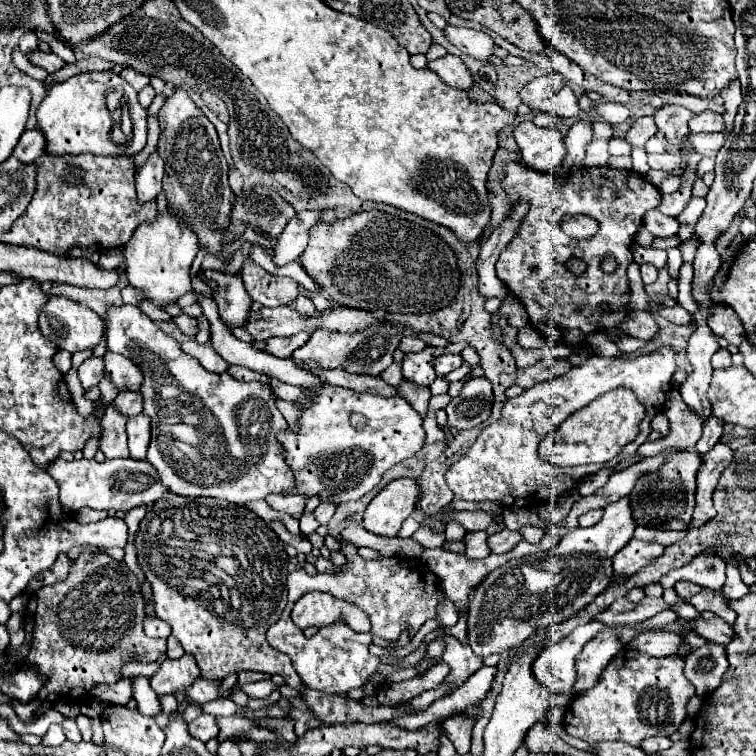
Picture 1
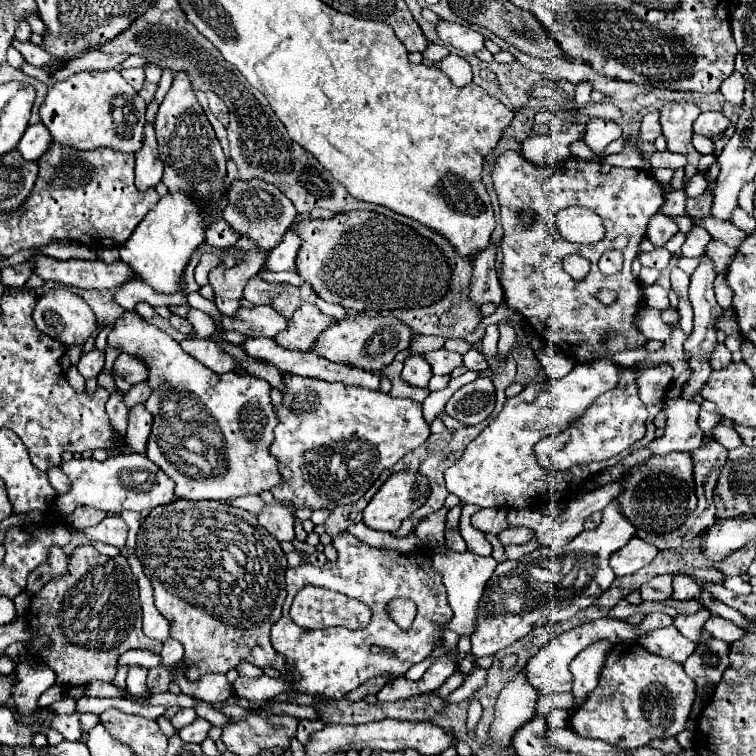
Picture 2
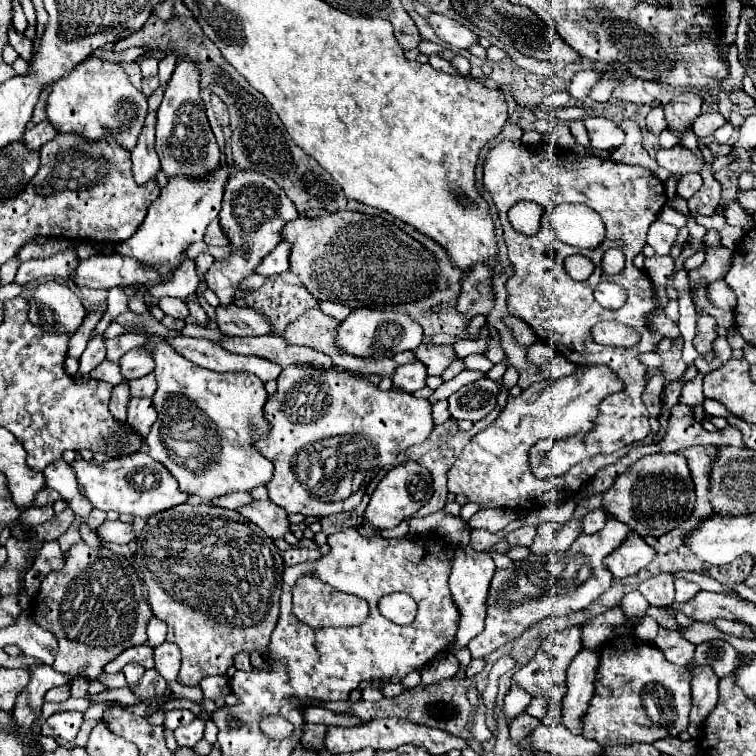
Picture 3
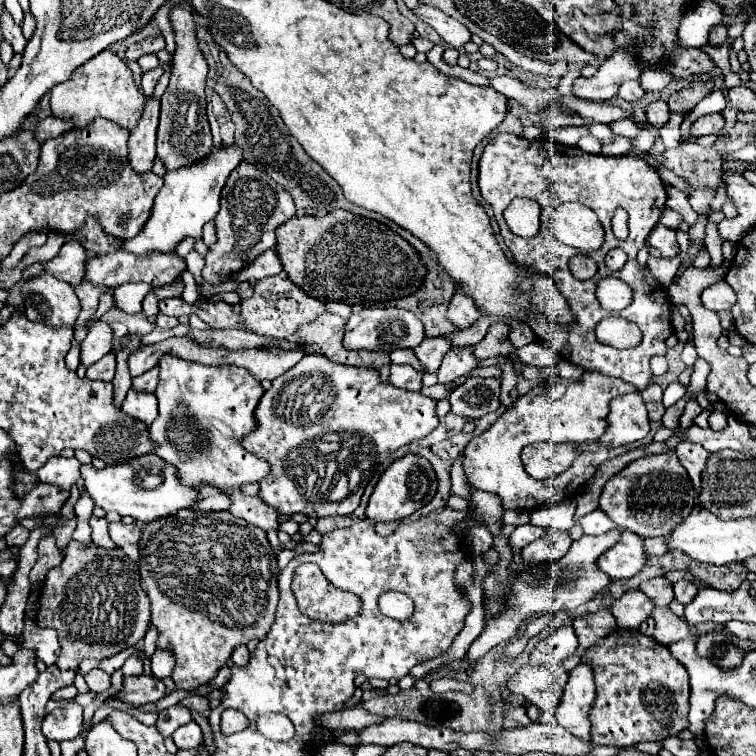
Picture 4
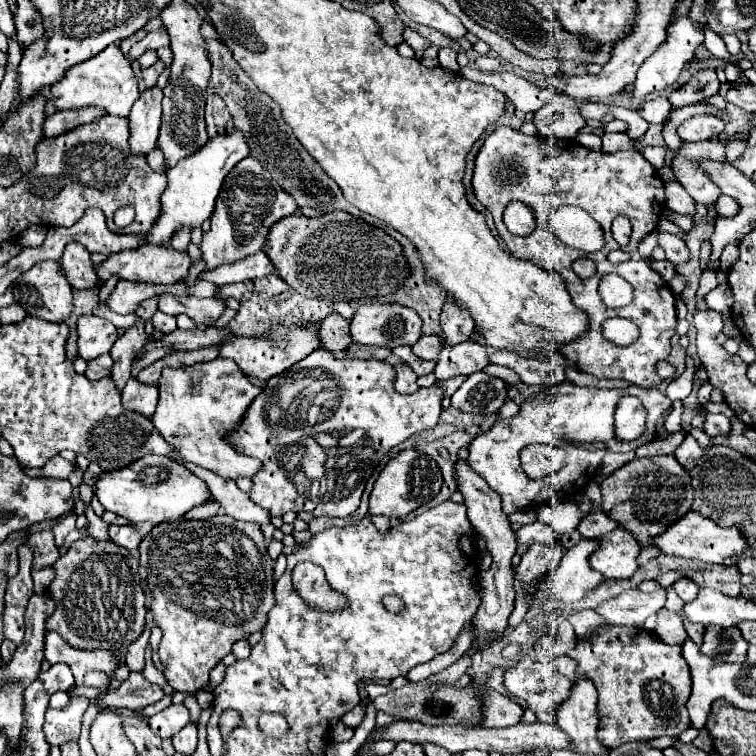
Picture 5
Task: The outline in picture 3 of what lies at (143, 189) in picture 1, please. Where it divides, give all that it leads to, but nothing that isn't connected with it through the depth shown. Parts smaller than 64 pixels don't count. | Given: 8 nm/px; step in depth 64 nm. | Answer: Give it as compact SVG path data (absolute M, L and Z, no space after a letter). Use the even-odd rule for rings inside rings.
M148 112L144 128L138 138L138 144L130 152L132 154L132 174L134 174L136 184L140 184L140 186L154 180L156 174L160 172L160 160L154 150L154 142L156 142L154 126L156 126L156 116L154 116L154 112Z

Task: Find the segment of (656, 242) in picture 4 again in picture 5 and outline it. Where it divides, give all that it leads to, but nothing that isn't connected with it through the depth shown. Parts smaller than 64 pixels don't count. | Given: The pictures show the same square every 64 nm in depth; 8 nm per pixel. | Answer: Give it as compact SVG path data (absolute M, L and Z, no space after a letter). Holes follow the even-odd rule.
M658 230L658 232L656 232L656 238L658 238L658 246L664 248L668 262L672 262L672 264L678 266L678 264L684 264L684 262L690 258L686 244L684 244L680 238L676 238L674 234L670 234L670 232L660 232L660 230Z

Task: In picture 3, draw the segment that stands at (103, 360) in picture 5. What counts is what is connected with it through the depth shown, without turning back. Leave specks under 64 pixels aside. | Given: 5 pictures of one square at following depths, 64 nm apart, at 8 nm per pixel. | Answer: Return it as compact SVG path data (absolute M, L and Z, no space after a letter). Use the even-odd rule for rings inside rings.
M104 362L104 378L96 378L96 380L106 380L106 382L110 382L110 384L122 384L124 382L124 376L120 374L120 368L118 368L118 364L112 364L112 362Z

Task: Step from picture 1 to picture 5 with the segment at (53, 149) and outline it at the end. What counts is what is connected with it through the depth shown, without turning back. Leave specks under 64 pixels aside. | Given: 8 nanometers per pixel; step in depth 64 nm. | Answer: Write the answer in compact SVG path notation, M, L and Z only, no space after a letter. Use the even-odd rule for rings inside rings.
M116 44L104 48L92 60L86 60L84 64L76 64L76 68L70 68L68 76L64 76L60 84L52 86L52 102L56 110L80 110L88 106L98 106L106 110L106 114L120 116L120 118L130 116L130 108L138 100L138 96L140 96L138 80L132 72L128 58L120 52Z

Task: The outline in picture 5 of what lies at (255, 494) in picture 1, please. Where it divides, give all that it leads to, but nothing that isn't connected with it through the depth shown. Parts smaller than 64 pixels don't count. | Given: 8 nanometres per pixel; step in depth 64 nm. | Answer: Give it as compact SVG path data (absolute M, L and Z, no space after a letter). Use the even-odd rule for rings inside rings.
M216 358L182 368L164 368L158 388L160 400L152 424L184 462L192 462L226 480L254 478L262 470L260 460L236 452L234 446L226 442L226 434L236 430L244 420L248 406L262 392L262 388L248 380L234 360Z

